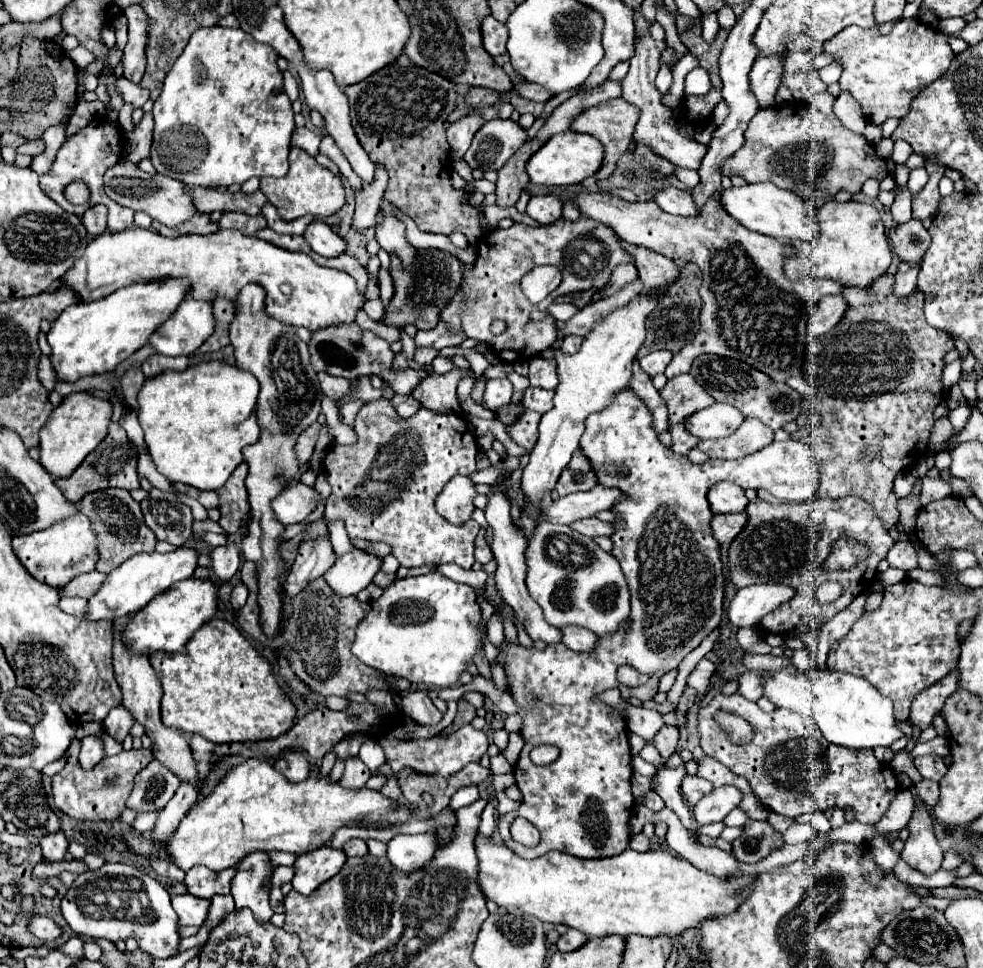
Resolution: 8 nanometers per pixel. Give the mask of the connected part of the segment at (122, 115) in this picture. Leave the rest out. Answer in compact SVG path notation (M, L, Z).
M124 105L124 107L118 111L118 123L120 123L120 127L122 127L126 133L134 129L134 125L132 125L132 121L130 121L132 111L134 111L134 109L132 109L130 105Z

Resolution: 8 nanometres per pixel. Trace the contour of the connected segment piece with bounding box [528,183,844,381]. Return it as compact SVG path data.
M528 185L530 195L540 195L540 193L554 193L562 201L576 201L580 205L580 211L592 219L598 219L606 225L610 225L618 237L626 243L638 245L652 249L668 259L674 261L684 261L684 263L696 263L702 273L704 273L704 289L700 289L704 309L700 315L700 331L690 341L666 367L666 377L672 379L680 373L688 373L692 361L700 353L714 353L722 357L732 357L742 363L748 363L756 367L758 371L766 373L774 381L786 381L788 377L800 375L800 367L804 361L806 353L806 343L808 343L808 317L816 303L826 297L826 295L840 295L842 285L834 283L830 279L810 279L810 277L800 277L796 281L790 281L784 273L784 261L786 257L794 255L792 245L784 245L774 237L766 237L760 233L754 233L746 229L744 225L738 225L724 209L722 203L718 201L718 193L714 193L702 207L700 217L682 217L662 211L654 201L648 203L626 203L618 197L610 197L606 193L580 193L580 187L538 187L538 185Z

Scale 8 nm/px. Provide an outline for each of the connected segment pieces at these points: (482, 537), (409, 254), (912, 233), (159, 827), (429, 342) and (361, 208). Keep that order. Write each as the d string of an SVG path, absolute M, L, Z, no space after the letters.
M480 529L478 537L476 537L476 561L480 561L482 565L486 565L492 559L494 559L494 555L490 551L490 545L486 543L486 529Z
M388 203L382 207L382 211L384 211L384 223L376 227L376 239L384 251L396 253L402 259L402 263L408 265L416 257L416 249L406 243L404 225L396 219L398 209Z
M916 219L890 227L888 237L902 261L920 261L930 245L930 233Z
M190 783L180 785L176 795L160 811L158 821L156 821L156 825L154 825L152 833L150 833L150 839L158 841L158 845L162 845L162 841L168 841L170 833L174 829L178 829L178 821L182 821L182 817L194 805L196 799L198 799L198 789L194 785L190 785Z
M440 321L430 331L418 331L414 341L416 341L418 347L444 349L444 347L458 347L458 345L462 345L466 341L466 335L464 335L464 331L462 333L450 333L450 325Z
M376 167L372 183L362 183L362 189L354 193L356 197L356 213L354 213L354 227L366 229L374 225L374 217L382 205L382 195L388 183L388 173L384 167Z

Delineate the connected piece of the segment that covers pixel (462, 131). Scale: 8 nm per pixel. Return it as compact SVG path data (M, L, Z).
M472 113L468 117L462 117L458 119L456 123L452 123L448 127L448 143L450 143L450 149L452 149L452 155L456 159L462 159L466 149L470 147L470 141L474 137L474 133L482 127L484 119L480 117L480 113Z

